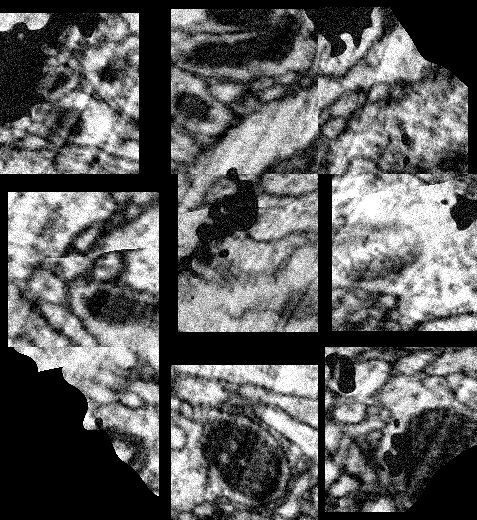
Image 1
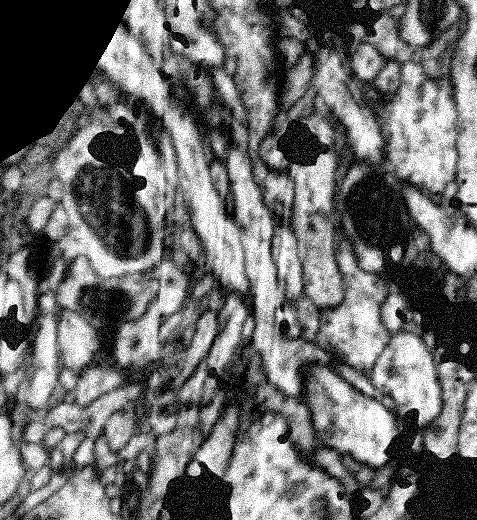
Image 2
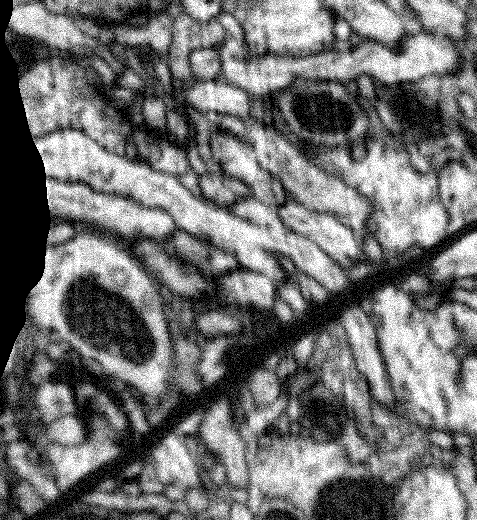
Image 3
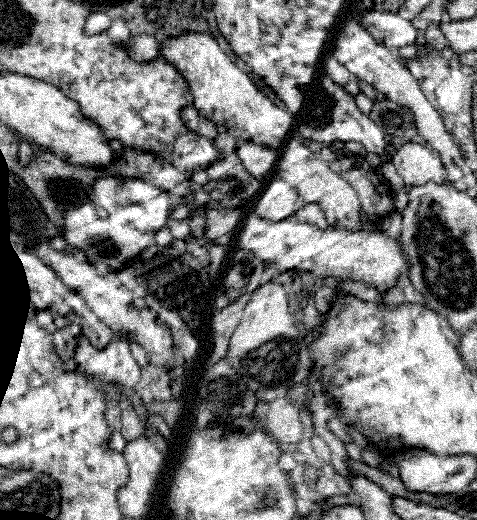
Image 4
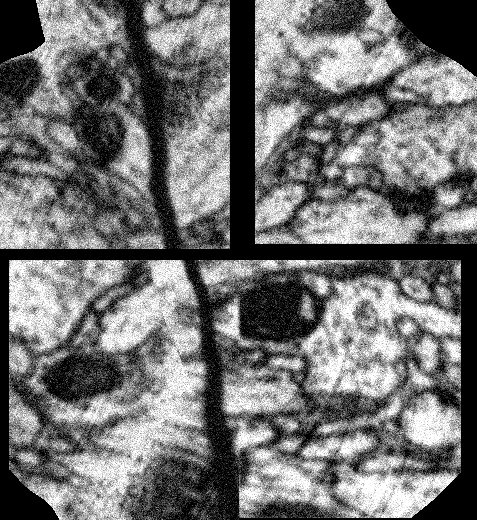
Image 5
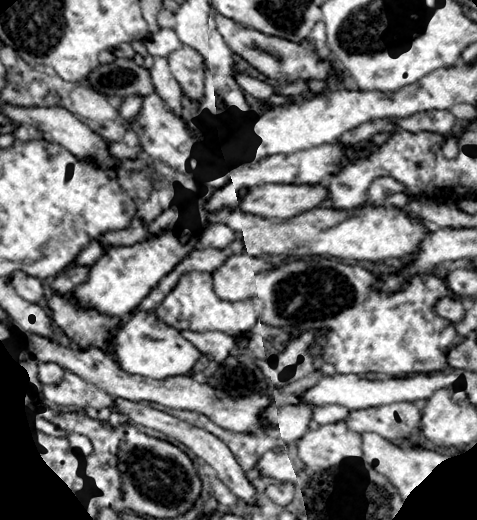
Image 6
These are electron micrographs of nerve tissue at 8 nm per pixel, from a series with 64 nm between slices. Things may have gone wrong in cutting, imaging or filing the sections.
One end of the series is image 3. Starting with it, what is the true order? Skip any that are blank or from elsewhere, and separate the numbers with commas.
3, 2, 6, 1, 5, 4

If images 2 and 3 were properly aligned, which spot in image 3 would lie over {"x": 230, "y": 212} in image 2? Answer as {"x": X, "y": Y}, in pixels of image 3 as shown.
{"x": 220, "y": 258}

